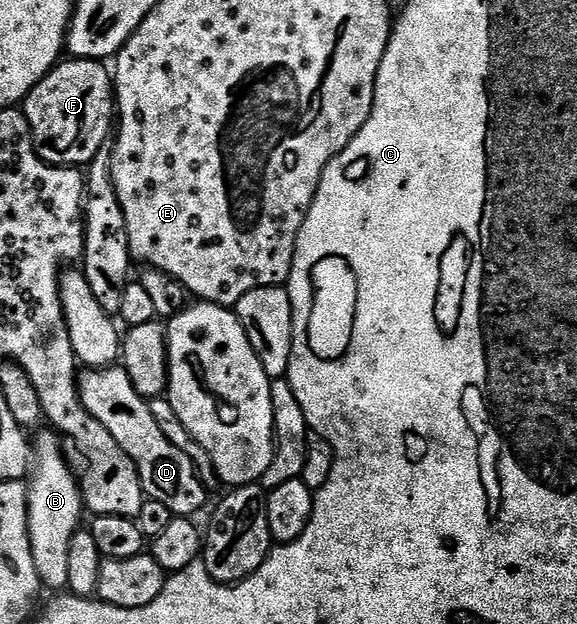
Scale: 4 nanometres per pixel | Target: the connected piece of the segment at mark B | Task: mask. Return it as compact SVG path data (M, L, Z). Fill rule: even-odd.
M41 431L41 436L34 440L34 471L28 484L28 525L34 566L40 575L41 585L45 589L64 590L68 588L70 578L70 546L74 534L81 527L80 515L85 515L86 509L80 496L77 473L72 473L60 449L61 437L55 431L47 431Z

